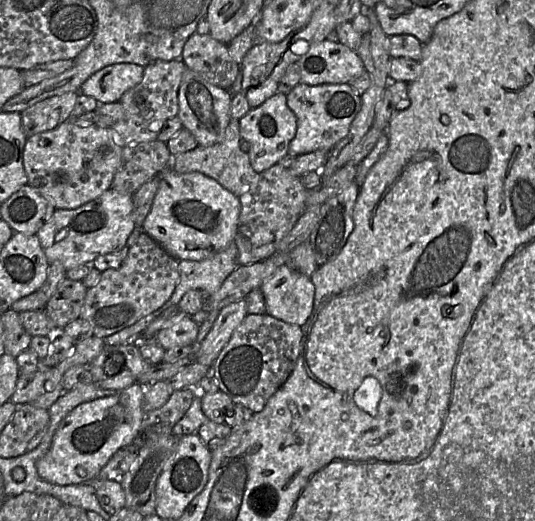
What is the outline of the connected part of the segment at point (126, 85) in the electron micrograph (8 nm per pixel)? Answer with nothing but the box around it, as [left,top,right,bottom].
[79,63,145,104]

